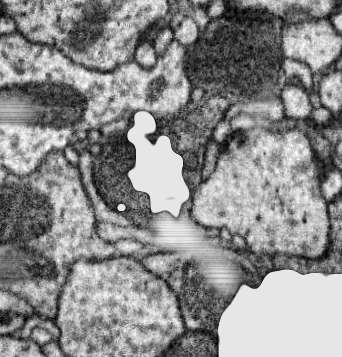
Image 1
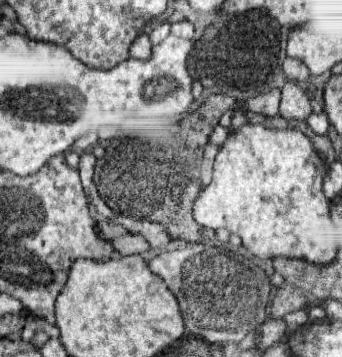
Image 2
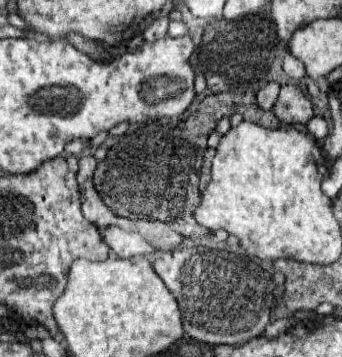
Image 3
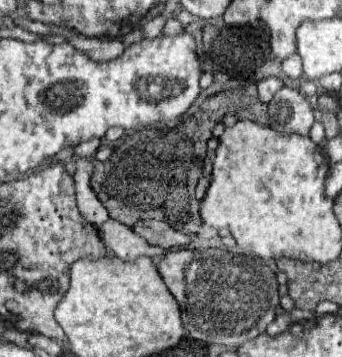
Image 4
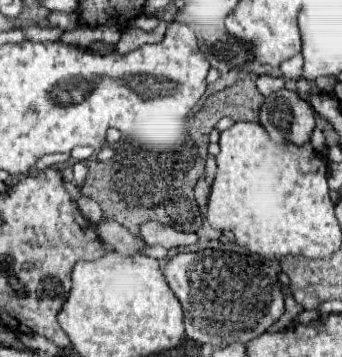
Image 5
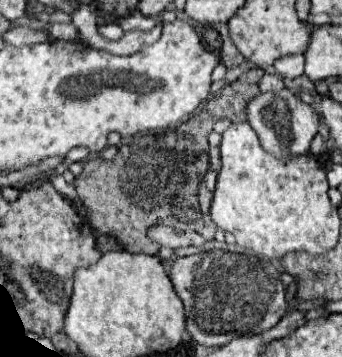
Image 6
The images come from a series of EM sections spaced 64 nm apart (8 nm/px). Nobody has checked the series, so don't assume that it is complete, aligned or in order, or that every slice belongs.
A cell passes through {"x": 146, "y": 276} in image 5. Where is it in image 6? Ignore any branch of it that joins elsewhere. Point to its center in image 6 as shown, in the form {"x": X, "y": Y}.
{"x": 124, "y": 307}

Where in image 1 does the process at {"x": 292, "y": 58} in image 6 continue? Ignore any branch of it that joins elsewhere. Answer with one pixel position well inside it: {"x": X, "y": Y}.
{"x": 297, "y": 72}

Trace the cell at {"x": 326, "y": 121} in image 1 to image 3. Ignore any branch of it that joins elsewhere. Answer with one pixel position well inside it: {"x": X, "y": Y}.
{"x": 318, "y": 127}

